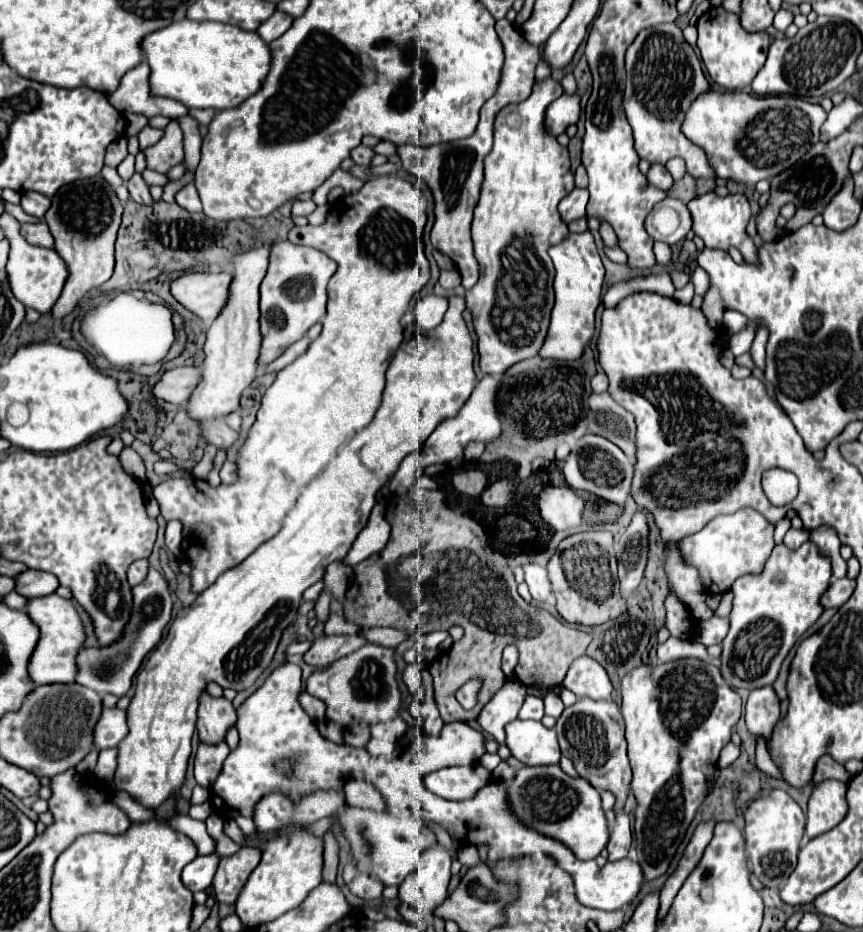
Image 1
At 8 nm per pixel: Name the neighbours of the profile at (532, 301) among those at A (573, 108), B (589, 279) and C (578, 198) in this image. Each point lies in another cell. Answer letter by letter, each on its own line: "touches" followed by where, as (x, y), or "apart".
A: touches (545, 116)
B: touches (547, 331)
C: touches (559, 202)

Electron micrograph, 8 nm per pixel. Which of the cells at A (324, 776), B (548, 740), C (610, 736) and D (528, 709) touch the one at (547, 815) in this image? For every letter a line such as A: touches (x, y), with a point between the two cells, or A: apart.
A: touches (539, 832)
B: touches (541, 765)
C: touches (589, 783)
D: apart

